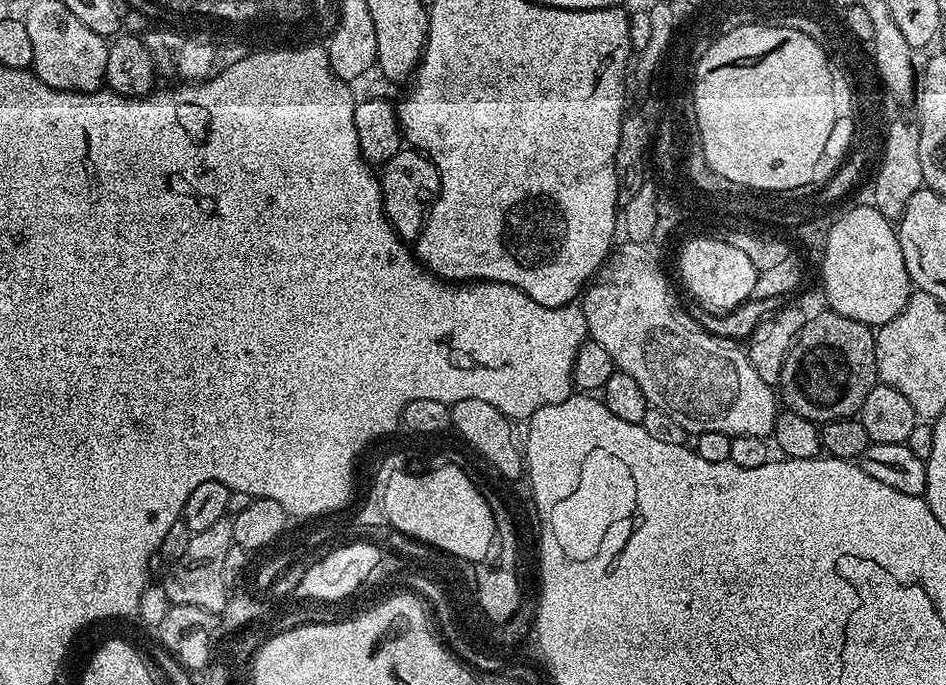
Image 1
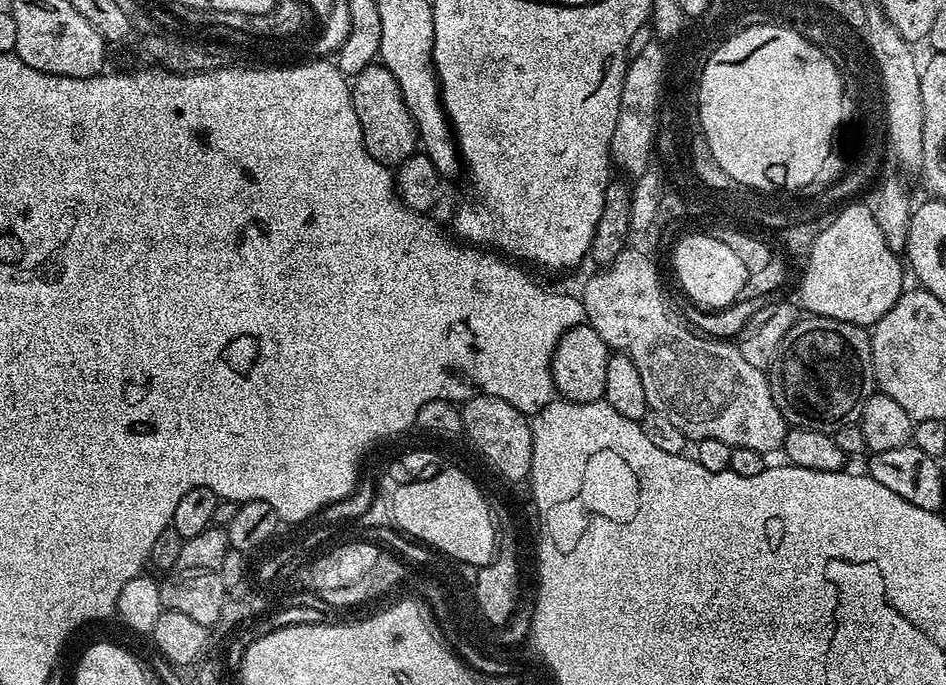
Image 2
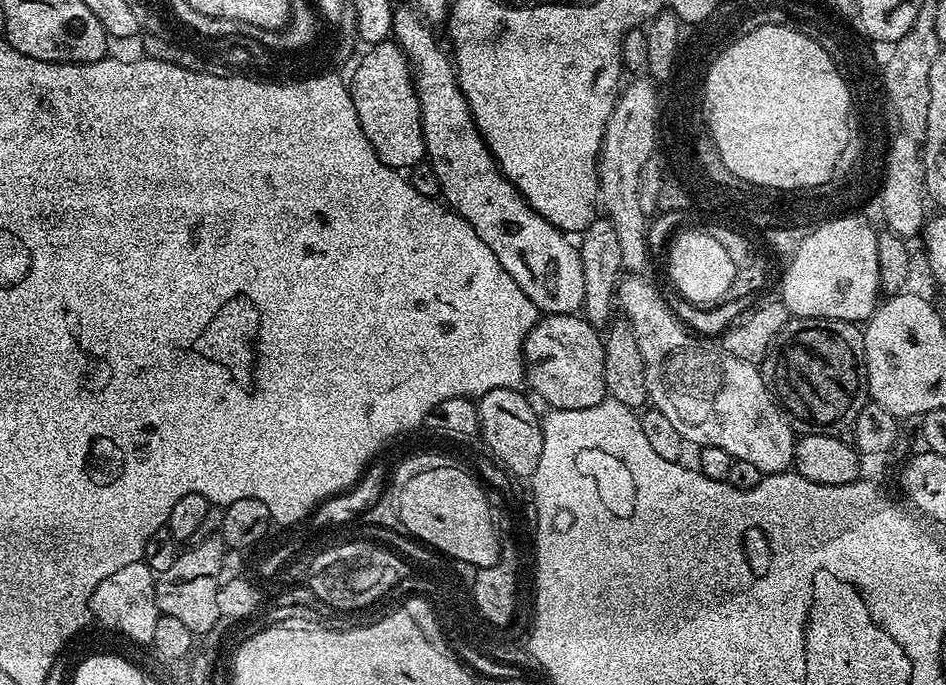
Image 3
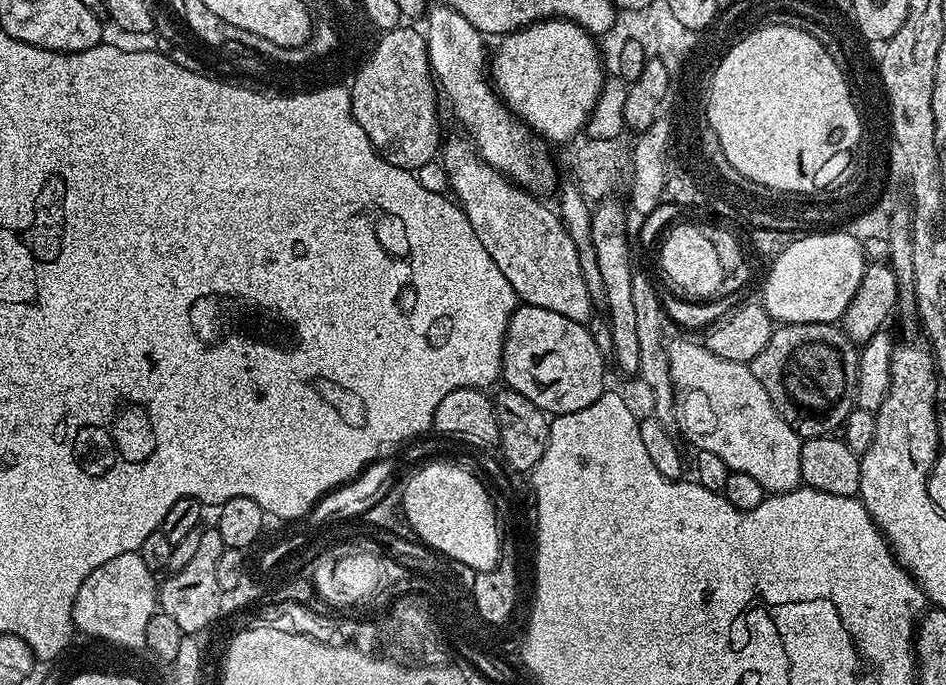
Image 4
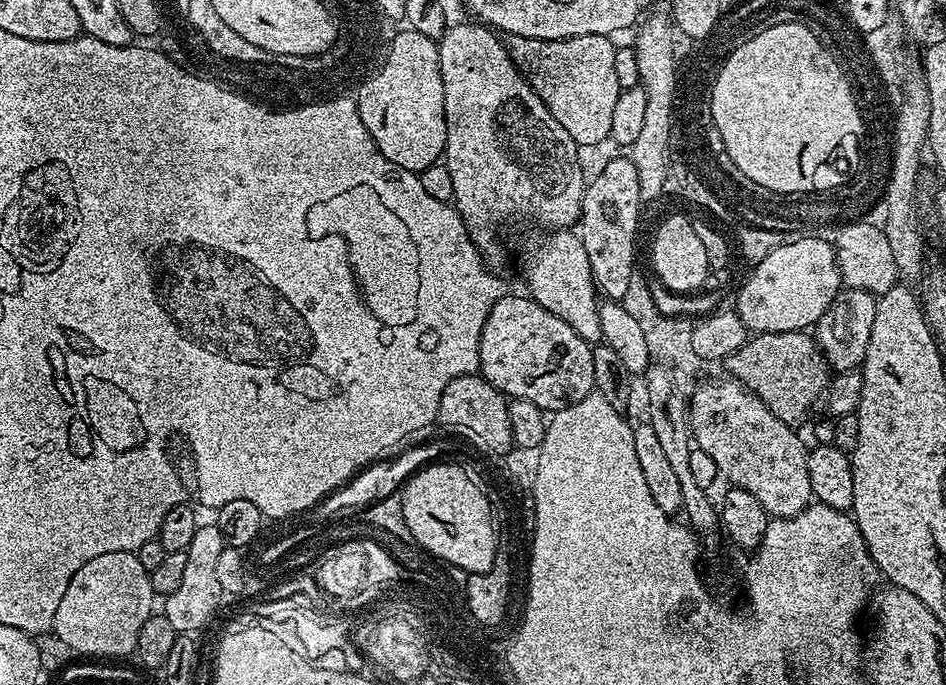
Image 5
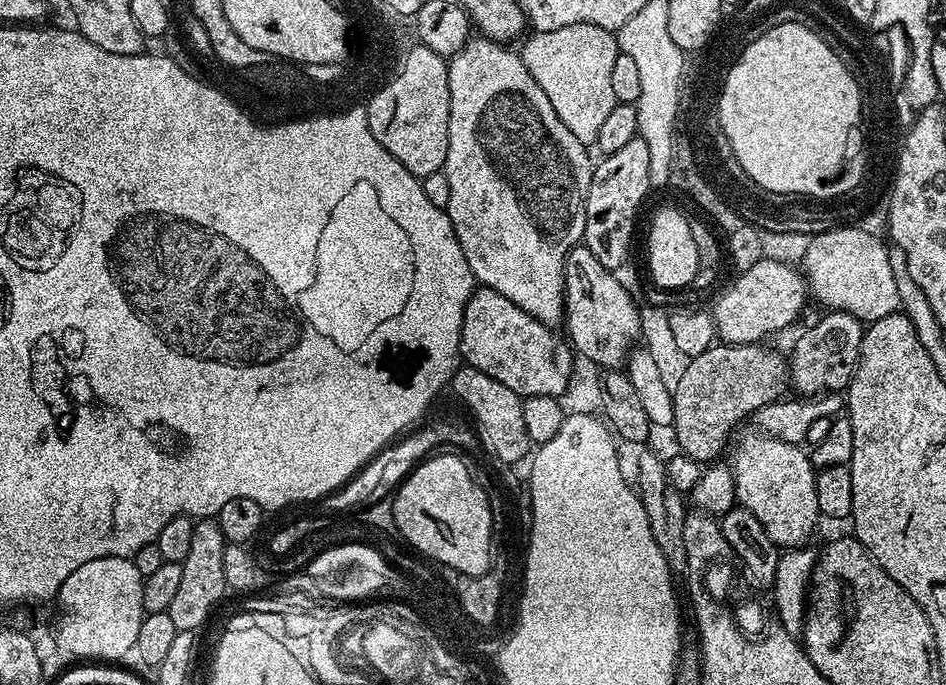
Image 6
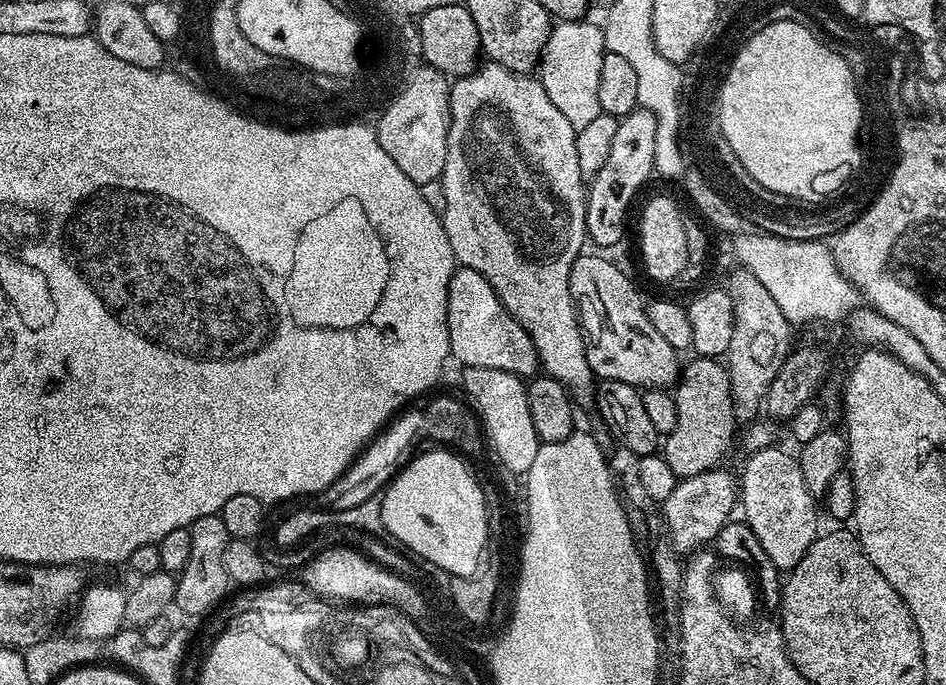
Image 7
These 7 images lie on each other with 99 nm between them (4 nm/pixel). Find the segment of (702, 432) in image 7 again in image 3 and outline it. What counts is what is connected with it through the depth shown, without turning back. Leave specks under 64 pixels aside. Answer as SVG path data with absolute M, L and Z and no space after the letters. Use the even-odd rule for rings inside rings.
M789 319L759 369L780 411L792 425L793 433L800 436L834 436L843 433L843 428L844 431L851 429L854 418L858 418L858 410L862 410L862 406L870 400L864 365L864 334L861 325L850 320Z

